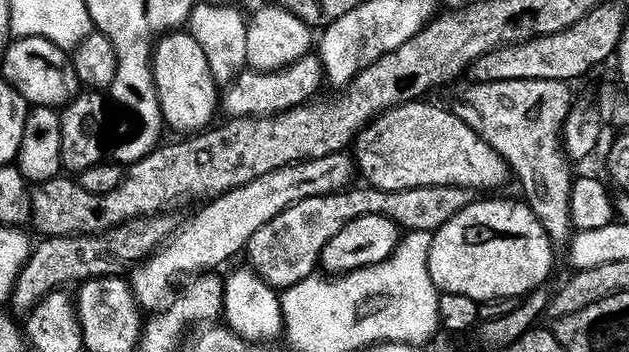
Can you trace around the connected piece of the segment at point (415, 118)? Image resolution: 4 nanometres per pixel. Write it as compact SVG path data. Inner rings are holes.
M425 103L398 104L361 129L355 140L355 160L361 163L369 179L366 181L384 192L423 186L459 186L474 190L503 187L509 180L510 161L448 107L436 108Z

